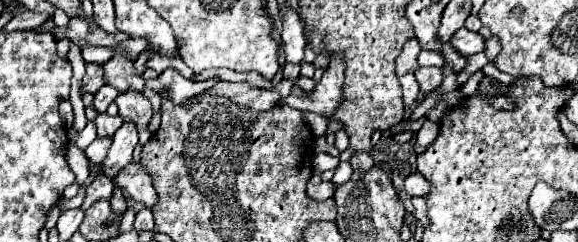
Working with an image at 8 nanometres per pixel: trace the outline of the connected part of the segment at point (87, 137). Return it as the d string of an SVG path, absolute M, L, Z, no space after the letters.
M93 121L88 122L86 127L80 132L75 132L71 126L66 130L68 139L76 143L76 145L83 151L97 137L96 126Z

